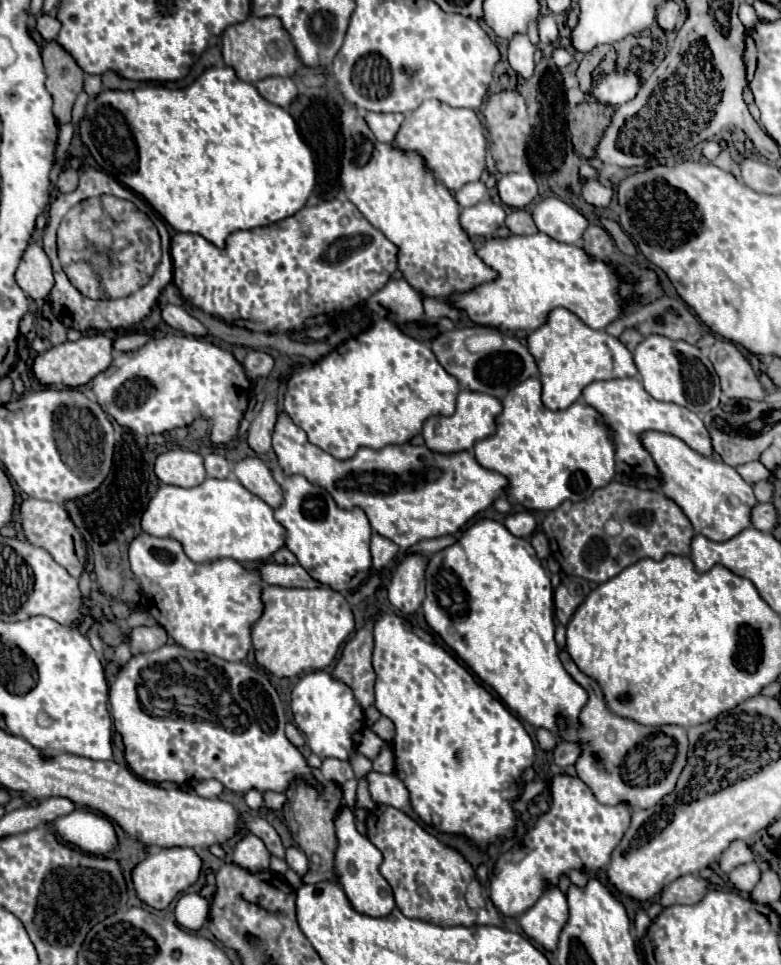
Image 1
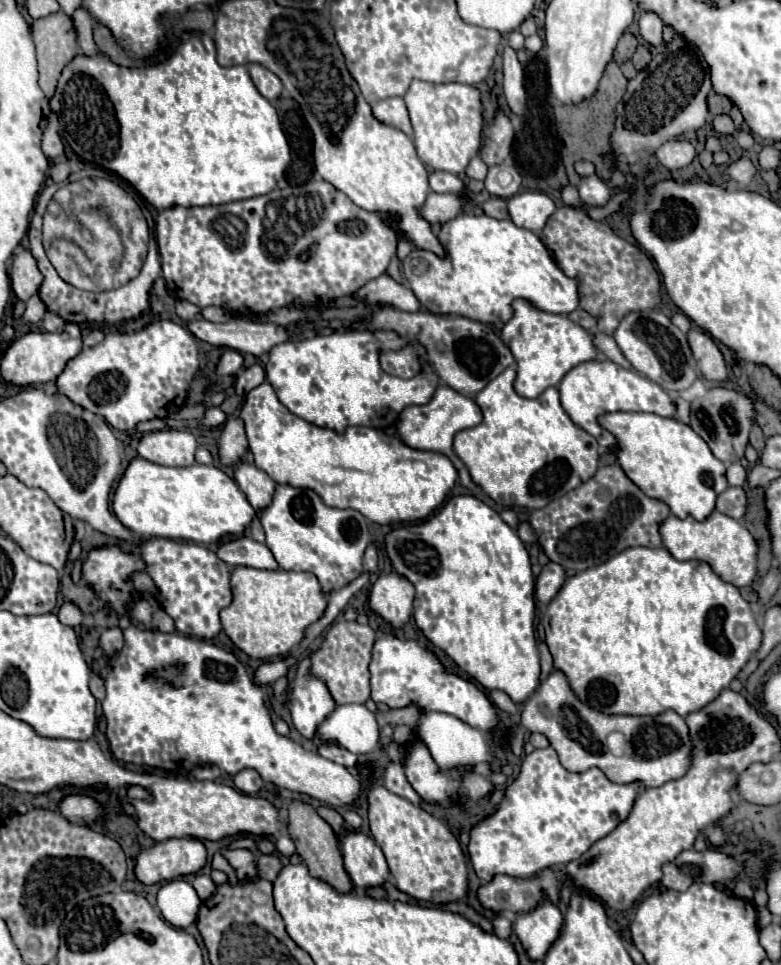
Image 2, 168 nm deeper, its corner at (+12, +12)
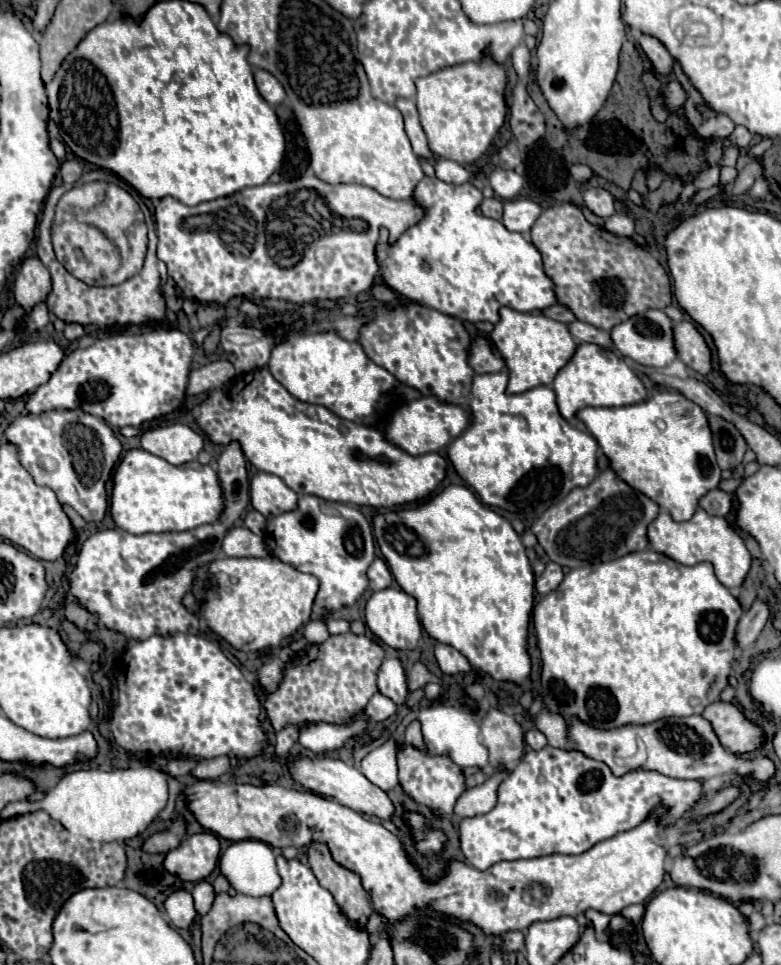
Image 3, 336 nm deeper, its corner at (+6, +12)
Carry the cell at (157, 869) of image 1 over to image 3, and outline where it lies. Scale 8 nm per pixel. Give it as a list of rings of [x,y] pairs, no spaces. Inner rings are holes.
[[[200,832],[188,836],[178,848],[170,850],[162,864],[170,874],[178,874],[180,880],[200,882],[214,870],[218,854],[218,838],[210,832]]]

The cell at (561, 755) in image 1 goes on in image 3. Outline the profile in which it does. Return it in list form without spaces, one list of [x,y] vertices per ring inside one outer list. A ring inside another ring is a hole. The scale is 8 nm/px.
[[[532,728],[530,732],[526,732],[526,744],[530,744],[532,750],[540,750],[546,746],[546,736],[542,732],[538,732],[536,728]]]

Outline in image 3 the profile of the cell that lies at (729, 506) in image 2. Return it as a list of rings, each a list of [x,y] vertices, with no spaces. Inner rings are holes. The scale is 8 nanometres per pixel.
[[[716,488],[700,500],[700,508],[704,508],[712,516],[728,516],[734,508],[734,496],[730,492]]]

